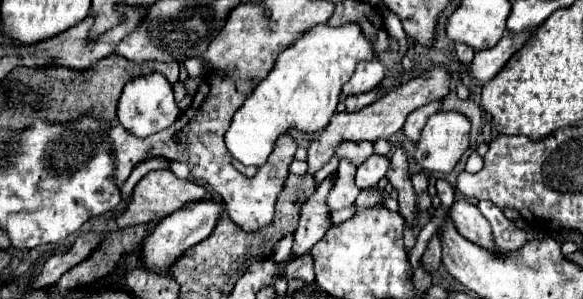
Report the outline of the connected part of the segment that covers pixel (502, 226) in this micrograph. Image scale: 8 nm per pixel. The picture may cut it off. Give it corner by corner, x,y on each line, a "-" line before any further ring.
481,200
477,204
477,208
481,210
481,214
489,220
491,228
493,228
493,242
501,252
509,252
509,250
517,250
521,248
527,240
531,240
533,236
537,236
537,232
531,230
521,230
515,226
515,222
511,222
493,202
489,200

